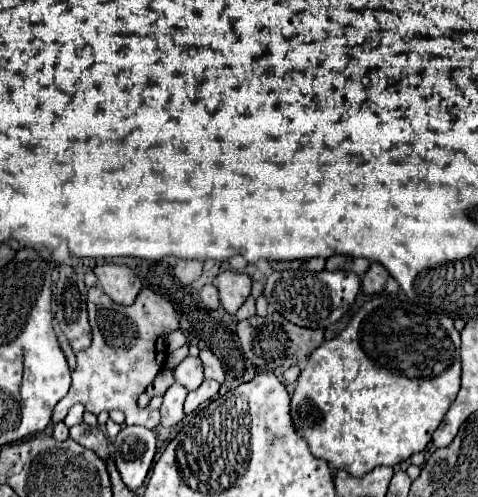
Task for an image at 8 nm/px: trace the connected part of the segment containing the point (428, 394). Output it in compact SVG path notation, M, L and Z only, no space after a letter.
M384 296L372 298L368 300L348 322L348 326L332 340L320 344L308 358L306 368L302 370L302 374L298 376L296 382L296 390L292 394L292 420L296 430L306 438L310 450L314 456L320 456L322 460L326 460L332 468L336 470L346 470L352 476L364 476L368 474L372 468L376 466L396 466L402 460L408 460L412 454L422 452L428 442L432 440L434 430L440 426L444 414L448 412L452 400L456 400L456 394L460 390L460 332L454 328L454 320L450 316L442 316L442 314L432 314L426 312L418 306L410 306L410 304L400 304L396 300L388 300Z

